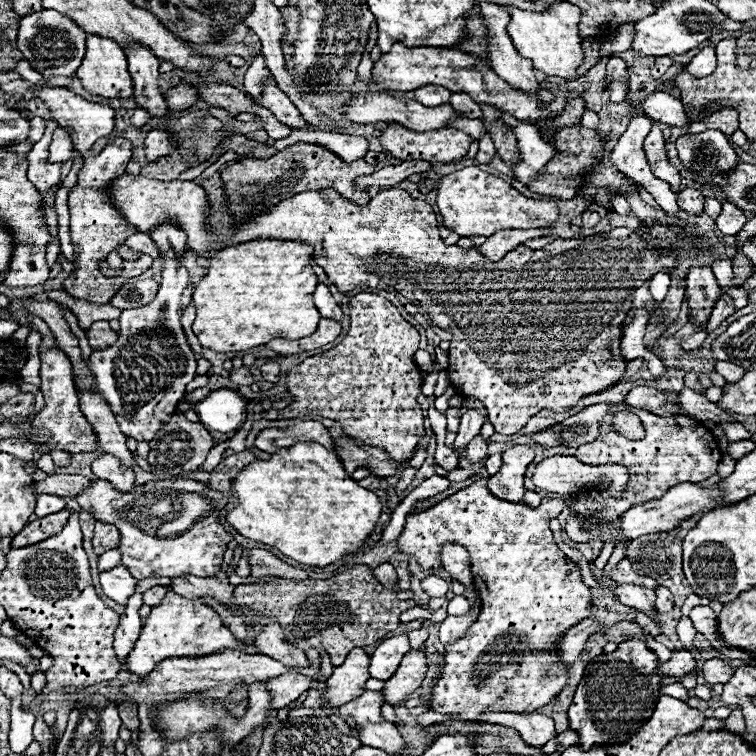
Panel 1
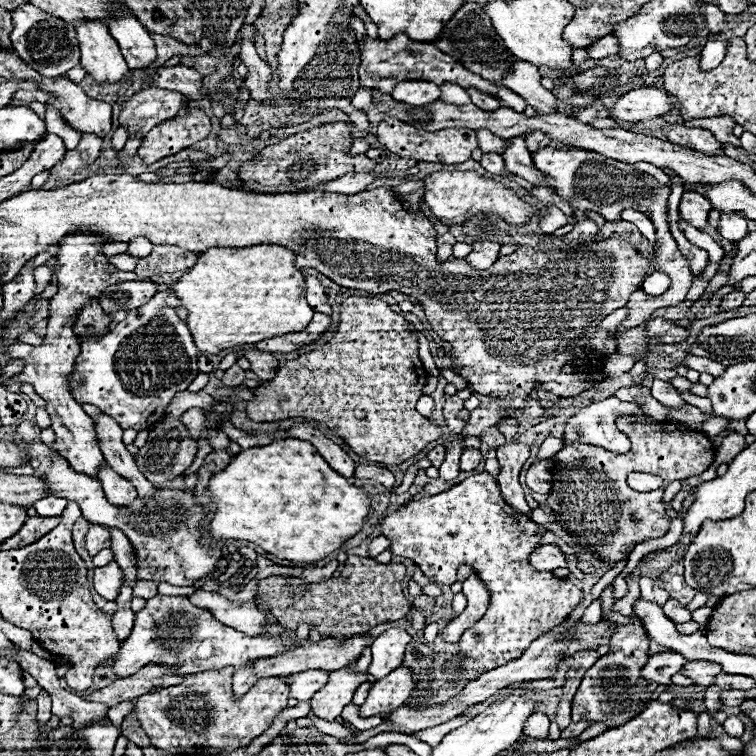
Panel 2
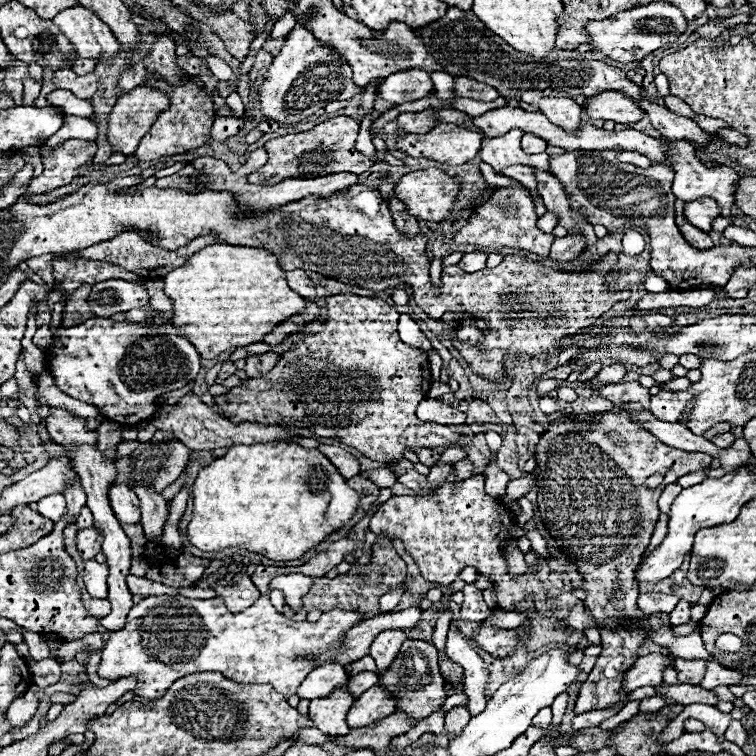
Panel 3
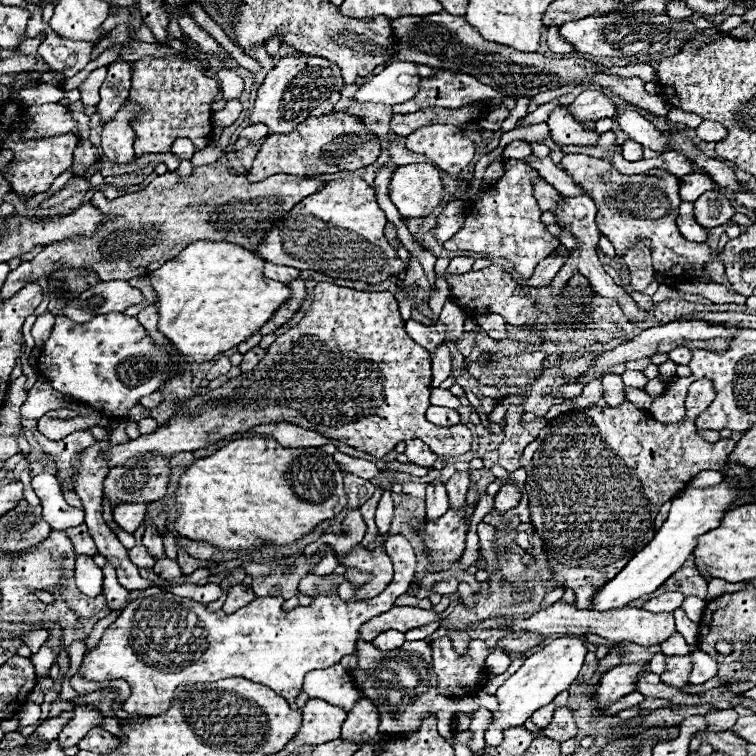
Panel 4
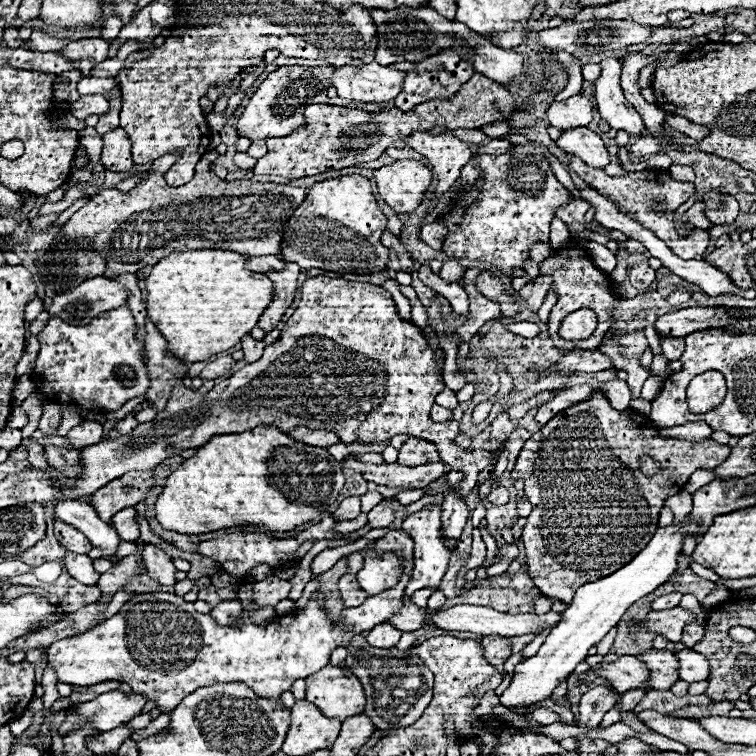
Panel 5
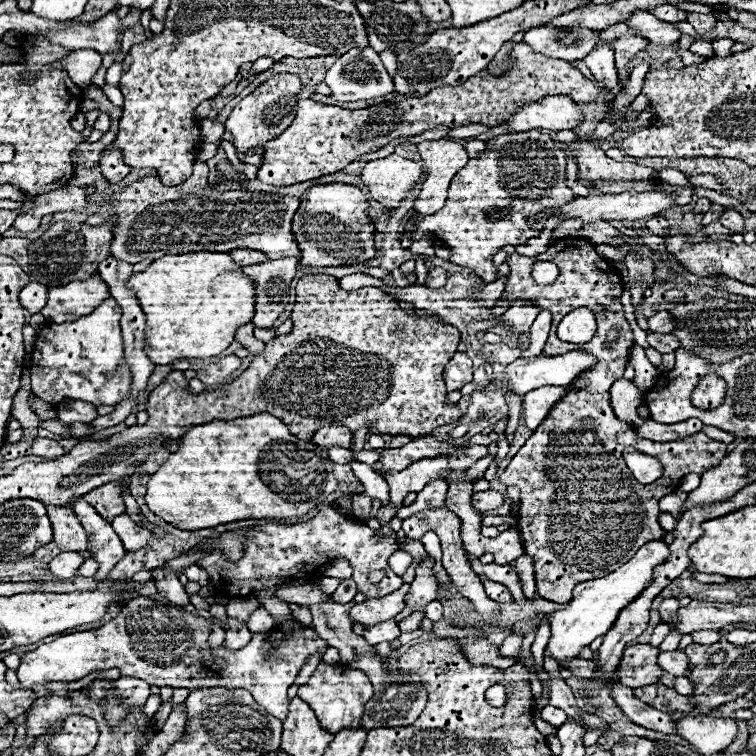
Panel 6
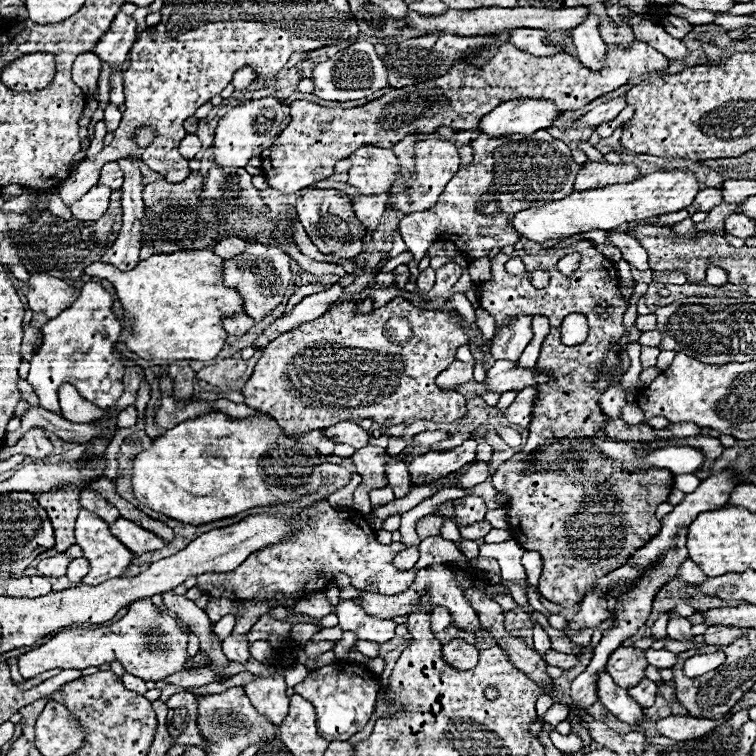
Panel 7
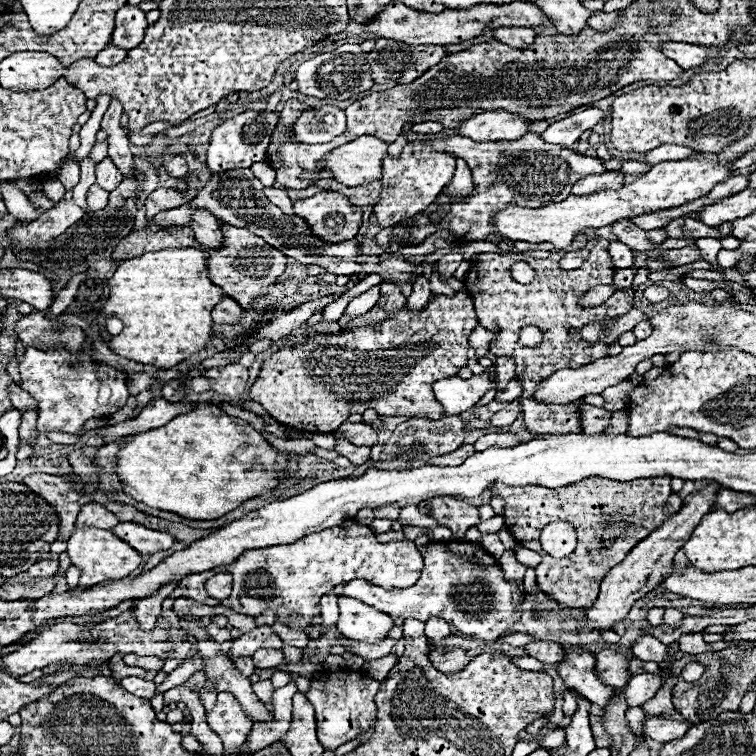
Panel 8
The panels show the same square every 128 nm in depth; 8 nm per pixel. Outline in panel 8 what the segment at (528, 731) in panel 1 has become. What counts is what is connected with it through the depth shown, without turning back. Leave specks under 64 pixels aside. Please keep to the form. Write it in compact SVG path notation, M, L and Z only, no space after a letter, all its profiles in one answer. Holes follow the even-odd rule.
M564 690L562 696L564 696L564 714L566 716L572 716L576 712L576 708L578 708L576 694L572 694L572 690Z

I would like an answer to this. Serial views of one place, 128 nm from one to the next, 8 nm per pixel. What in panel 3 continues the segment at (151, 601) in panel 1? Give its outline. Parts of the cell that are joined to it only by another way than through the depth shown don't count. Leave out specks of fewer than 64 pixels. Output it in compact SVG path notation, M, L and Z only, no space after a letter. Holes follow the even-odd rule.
M132 574L126 576L126 584L128 584L128 588L130 588L132 594L142 594L142 596L152 596L152 594L178 594L176 588L170 588L166 584L160 584L160 582L148 580L148 578L138 578L138 576L132 576Z

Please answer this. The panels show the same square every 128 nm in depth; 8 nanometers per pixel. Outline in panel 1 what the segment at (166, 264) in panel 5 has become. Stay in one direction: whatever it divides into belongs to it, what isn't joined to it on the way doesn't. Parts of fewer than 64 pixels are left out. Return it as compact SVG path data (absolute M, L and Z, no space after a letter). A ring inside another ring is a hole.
M252 240L246 244L230 246L218 250L210 258L210 266L206 276L194 284L192 304L196 306L196 320L192 324L192 332L196 334L202 348L214 352L244 352L254 346L262 346L270 342L270 338L304 338L316 330L316 322L320 314L316 314L316 306L312 306L312 290L316 288L316 274L310 264L312 246L292 240Z

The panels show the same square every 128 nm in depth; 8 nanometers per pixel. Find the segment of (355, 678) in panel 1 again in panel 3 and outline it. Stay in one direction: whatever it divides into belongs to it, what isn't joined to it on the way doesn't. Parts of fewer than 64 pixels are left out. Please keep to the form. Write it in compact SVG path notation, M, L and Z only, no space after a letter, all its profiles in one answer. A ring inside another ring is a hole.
M344 688L336 690L336 694L330 694L328 698L316 698L310 700L310 720L314 722L314 728L322 730L328 736L344 736L350 732L346 726L346 714L354 702L354 696Z

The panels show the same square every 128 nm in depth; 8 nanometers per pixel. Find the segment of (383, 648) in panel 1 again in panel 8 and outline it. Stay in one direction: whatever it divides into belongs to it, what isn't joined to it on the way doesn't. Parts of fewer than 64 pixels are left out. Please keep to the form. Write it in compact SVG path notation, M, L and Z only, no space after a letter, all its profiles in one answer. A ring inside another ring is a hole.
M340 596L340 618L338 618L338 632L350 640L360 642L378 642L386 638L388 630L394 626L392 618L372 606L362 604L360 600Z

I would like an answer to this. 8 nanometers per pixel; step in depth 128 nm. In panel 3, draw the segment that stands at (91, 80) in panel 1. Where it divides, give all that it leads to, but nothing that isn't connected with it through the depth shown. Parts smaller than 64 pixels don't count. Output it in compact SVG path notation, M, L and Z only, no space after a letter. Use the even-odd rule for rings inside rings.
M72 6L52 18L60 32L74 44L80 58L110 58L118 52L118 40L112 30L84 6ZM110 54L110 56L102 56Z

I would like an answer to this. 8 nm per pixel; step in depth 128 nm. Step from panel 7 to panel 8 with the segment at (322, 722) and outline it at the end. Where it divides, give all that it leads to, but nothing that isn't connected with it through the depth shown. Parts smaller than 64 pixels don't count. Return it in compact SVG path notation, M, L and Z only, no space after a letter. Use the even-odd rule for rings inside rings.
M324 672L312 680L306 698L316 708L318 740L324 750L336 750L338 746L356 740L360 734L368 732L376 720L374 694L380 690L380 682L368 678L364 672Z

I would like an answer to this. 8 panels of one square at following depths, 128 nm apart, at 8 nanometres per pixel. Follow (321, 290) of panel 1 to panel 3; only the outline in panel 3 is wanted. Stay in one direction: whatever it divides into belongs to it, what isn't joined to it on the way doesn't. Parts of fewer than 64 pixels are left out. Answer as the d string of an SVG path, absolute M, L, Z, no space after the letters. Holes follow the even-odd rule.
M290 270L290 272L284 272L284 278L286 278L288 286L290 286L292 290L296 290L302 298L316 300L316 288L314 288L314 284L310 282L310 278L304 274L304 270Z

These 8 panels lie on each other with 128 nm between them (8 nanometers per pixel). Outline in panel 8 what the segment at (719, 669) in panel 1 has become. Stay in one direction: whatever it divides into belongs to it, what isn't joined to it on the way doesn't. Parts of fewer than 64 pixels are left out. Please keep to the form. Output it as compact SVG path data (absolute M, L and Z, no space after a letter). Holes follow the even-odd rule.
M608 648L596 652L596 674L608 686L624 686L632 676L628 672L628 658Z

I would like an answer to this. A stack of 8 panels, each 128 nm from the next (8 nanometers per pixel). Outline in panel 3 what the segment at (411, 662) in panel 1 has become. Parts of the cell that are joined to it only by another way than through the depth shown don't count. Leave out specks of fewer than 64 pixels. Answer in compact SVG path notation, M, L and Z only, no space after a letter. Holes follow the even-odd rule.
M374 686L372 690L366 690L354 700L354 706L350 708L346 722L352 728L364 728L374 722L380 722L388 714L394 714L396 708L392 706L392 698L380 690L380 686Z

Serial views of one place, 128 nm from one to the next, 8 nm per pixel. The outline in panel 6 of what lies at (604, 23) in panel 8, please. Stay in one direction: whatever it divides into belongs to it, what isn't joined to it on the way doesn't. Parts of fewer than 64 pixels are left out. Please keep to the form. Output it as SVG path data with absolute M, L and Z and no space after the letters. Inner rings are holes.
M626 34L626 36L620 36L616 40L610 40L610 44L614 46L614 56L616 56L616 68L618 68L618 74L620 74L620 80L622 84L626 86L626 80L628 80L628 70L630 70L630 62L632 58L644 50L646 46L646 40L640 38L640 36L632 36L632 34Z

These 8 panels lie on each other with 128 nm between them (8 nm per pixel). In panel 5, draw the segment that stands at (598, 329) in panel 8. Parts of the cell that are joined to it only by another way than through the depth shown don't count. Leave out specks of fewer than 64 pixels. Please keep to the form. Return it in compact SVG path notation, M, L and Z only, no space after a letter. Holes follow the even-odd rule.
M682 308L660 316L654 322L654 328L660 330L660 334L686 336L696 330L728 326L732 322L736 322L736 318L732 318L728 312L720 308Z

